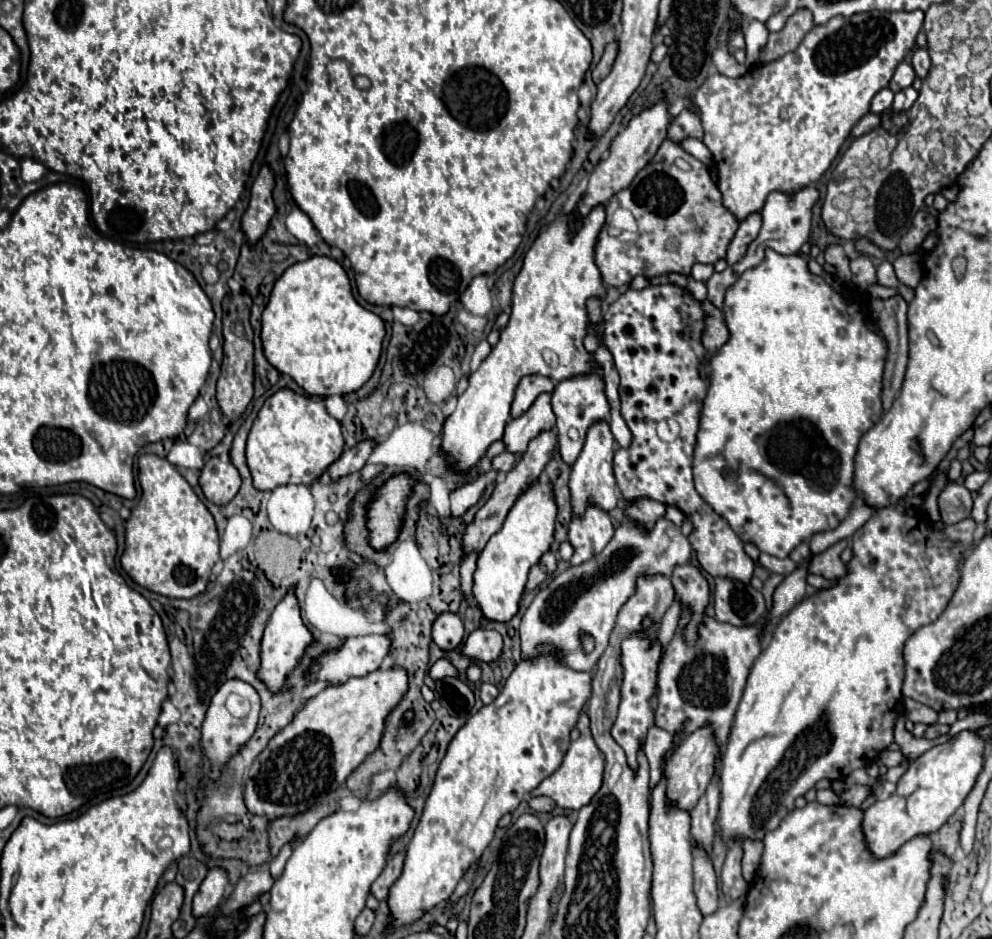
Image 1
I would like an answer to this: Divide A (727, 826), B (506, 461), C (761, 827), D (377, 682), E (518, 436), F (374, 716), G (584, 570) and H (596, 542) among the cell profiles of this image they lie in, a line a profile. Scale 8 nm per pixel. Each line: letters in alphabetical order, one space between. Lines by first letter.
A C
B
D F
E
G
H

